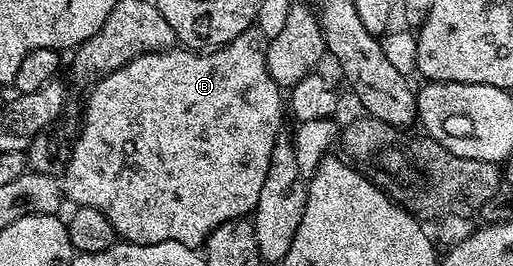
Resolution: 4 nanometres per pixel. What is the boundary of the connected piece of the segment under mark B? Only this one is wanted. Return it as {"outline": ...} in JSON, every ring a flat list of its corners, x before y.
{"outline":[[252,32,240,33,234,41,228,41,219,49,212,51,194,51,188,47,170,47,157,53,141,53,128,61,123,67,111,71,103,80,88,90,89,98,85,101,85,118,81,121,81,130,77,133,77,142,72,142,69,162,63,174,63,197,66,202,73,201,74,206,95,207,111,219,118,238,130,245,163,243,174,241,194,247,204,246,205,240,219,227,231,219,248,218,259,203,259,191,267,179,267,167,271,167,271,147,275,147,282,132,281,120,285,117,285,105,281,102,282,86,271,79,267,69,265,45,260,36]]}

